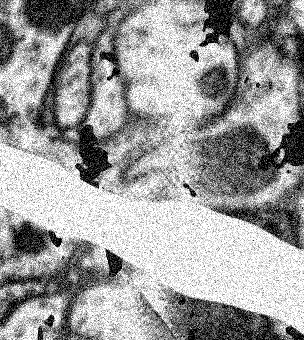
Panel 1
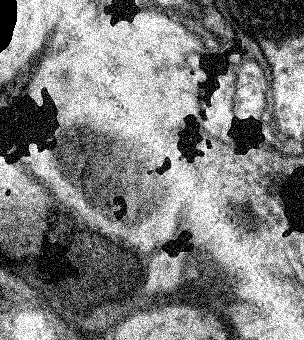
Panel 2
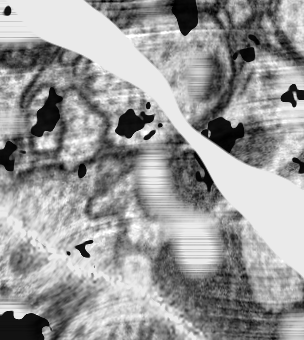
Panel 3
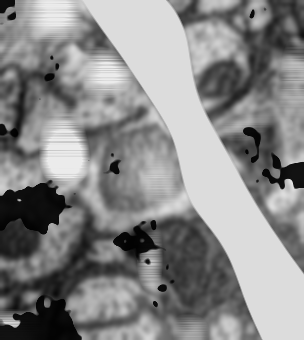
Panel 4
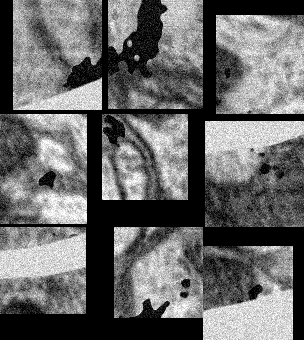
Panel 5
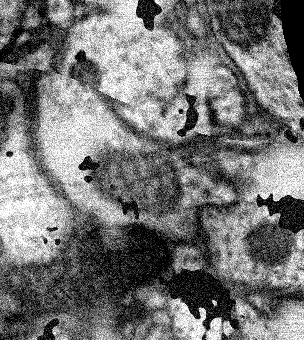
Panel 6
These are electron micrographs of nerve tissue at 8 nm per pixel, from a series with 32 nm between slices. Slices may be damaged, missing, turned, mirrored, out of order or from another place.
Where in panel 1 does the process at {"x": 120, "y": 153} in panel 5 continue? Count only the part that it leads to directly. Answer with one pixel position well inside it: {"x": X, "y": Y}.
{"x": 73, "y": 79}

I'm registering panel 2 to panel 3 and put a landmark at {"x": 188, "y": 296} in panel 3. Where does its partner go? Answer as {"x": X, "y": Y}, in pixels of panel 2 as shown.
{"x": 103, "y": 288}

